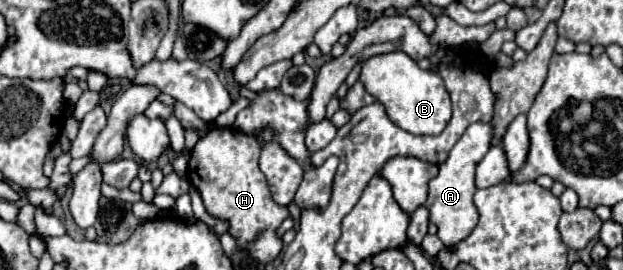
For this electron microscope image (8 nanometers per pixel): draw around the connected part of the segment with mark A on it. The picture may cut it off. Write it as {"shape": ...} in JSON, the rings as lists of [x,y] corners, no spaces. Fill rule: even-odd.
{"shape":[[[472,123],[458,143],[452,147],[448,159],[440,165],[440,173],[428,185],[428,201],[426,207],[430,211],[430,221],[438,227],[438,237],[444,245],[456,245],[458,241],[466,239],[474,225],[478,223],[478,211],[474,209],[472,195],[476,191],[474,185],[474,169],[478,161],[490,149],[492,129],[490,123]]]}

